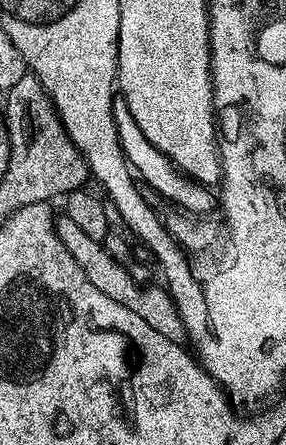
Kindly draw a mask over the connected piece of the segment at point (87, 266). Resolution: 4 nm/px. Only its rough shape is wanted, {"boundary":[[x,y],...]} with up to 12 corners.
{"boundary":[[70,217],[60,243],[88,283],[164,340],[187,340],[169,288],[138,282]]}

